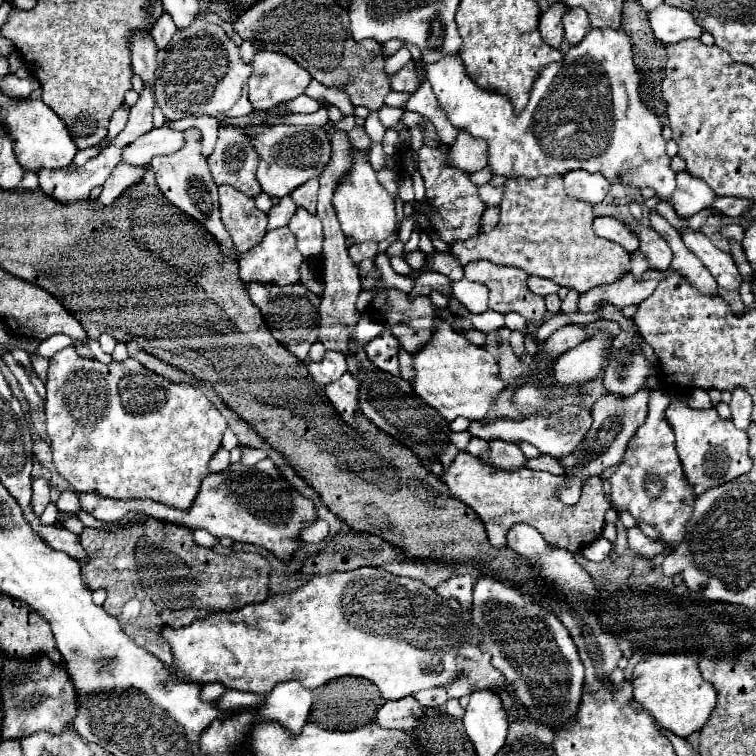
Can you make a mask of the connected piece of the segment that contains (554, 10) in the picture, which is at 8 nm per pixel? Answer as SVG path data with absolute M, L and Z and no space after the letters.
M555 2L549 6L549 10L545 10L539 18L539 32L541 32L541 38L553 46L553 48L559 48L561 42L563 42L563 26L561 26L561 20L563 16L567 14L567 6L561 4L561 2Z

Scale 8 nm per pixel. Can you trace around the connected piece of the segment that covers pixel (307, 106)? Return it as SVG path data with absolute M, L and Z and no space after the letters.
M301 94L299 98L295 100L289 100L287 104L281 104L279 106L279 114L285 114L285 112L303 112L303 114L311 114L315 112L319 106L317 106L317 100Z

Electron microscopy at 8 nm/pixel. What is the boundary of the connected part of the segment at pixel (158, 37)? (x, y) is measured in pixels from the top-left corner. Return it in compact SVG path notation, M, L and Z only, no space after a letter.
M163 12L163 14L157 18L157 22L153 24L153 30L151 30L151 36L153 36L155 42L157 42L157 48L167 46L167 42L169 42L171 36L175 34L175 30L177 30L177 26L175 26L175 22L171 20L171 14Z

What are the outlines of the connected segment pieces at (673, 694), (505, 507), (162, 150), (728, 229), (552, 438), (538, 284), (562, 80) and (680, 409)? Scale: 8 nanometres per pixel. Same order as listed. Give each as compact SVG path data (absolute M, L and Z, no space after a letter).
M655 652L633 670L633 698L641 702L645 710L651 710L651 716L659 726L675 732L677 736L689 736L703 728L715 706L717 694L711 682L703 680L693 654Z
M459 452L449 470L443 472L443 482L449 486L449 494L459 498L479 514L489 532L489 542L493 546L505 546L505 534L507 528L511 528L511 524L527 522L535 526L549 544L577 552L601 536L605 526L605 512L609 510L611 504L607 500L599 476L583 480L581 500L575 506L563 504L557 498L557 490L567 486L569 480L571 478L567 476L553 476L529 468L503 470L485 464L481 462L479 456L467 452Z
M167 126L153 128L151 132L137 138L133 144L123 148L121 162L131 166L145 166L153 156L159 154L173 154L173 150L179 150L183 146L183 134L175 132Z
M738 224L724 226L721 234L726 239L734 239L740 245L742 244L744 229Z
M563 406L561 410L557 412L551 412L551 414L533 414L525 420L493 420L491 424L481 424L481 422L471 422L469 426L469 432L471 436L477 436L477 438L483 438L483 440L505 440L505 442L529 442L533 446L537 446L541 450L541 454L549 454L557 460L569 456L583 440L585 440L585 434L589 432L593 424L593 418L591 418L591 412L581 408L581 406Z
M529 276L529 288L531 288L531 292L535 292L539 296L559 292L559 284L557 282L551 282L549 278L539 278L539 276Z
M593 28L593 30L583 38L581 44L571 46L571 48L567 50L567 54L563 56L561 62L549 64L549 66L539 74L539 78L537 78L537 82L535 82L535 86L533 86L531 98L529 98L529 106L527 106L519 116L513 114L513 106L511 106L511 102L509 102L505 96L495 94L495 92L489 92L489 90L483 90L483 88L479 88L471 78L467 78L467 70L463 70L461 58L459 58L457 54L455 54L455 56L447 56L447 58L441 58L441 60L435 62L435 64L427 64L425 70L427 70L427 80L431 82L433 92L435 92L435 96L437 96L439 108L443 110L443 114L447 116L447 120L449 120L455 128L465 130L467 134L471 134L473 138L481 138L481 140L487 142L487 166L491 168L491 172L493 172L495 176L505 176L505 178L529 178L529 180L533 180L533 178L537 178L537 176L553 176L553 174L563 174L563 172L567 172L567 170L579 170L579 168L583 168L583 170L587 170L587 172L599 172L599 174L603 174L603 176L609 180L609 184L621 184L621 186L631 186L631 188L653 188L661 200L667 200L667 198L671 196L671 192L675 190L675 172L673 172L671 166L669 166L669 160L671 160L671 158L665 154L665 140L663 140L663 136L661 136L661 122L659 122L657 114L651 112L651 110L647 110L647 108L643 106L643 102L641 102L641 96L639 96L639 72L637 72L637 68L635 68L635 64L633 64L631 38L629 38L629 34L623 32L623 30L611 30L611 28L601 30L601 28Z
M673 400L665 410L665 418L675 434L675 448L681 458L687 480L693 484L695 494L701 490L721 486L747 470L751 470L749 456L749 438L745 430L737 430L731 420L723 420L715 408L711 410L695 410L689 408L683 400Z

